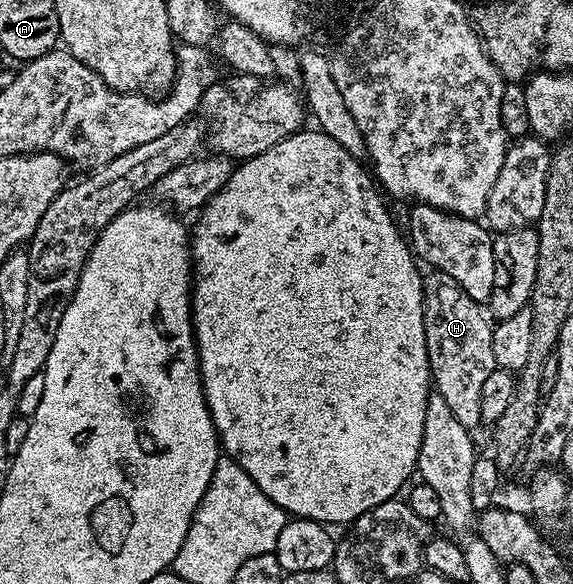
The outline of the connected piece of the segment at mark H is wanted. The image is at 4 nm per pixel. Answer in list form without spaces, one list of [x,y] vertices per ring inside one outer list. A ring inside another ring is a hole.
[[[431,273],[426,276],[423,289],[423,316],[425,317],[425,341],[427,342],[427,356],[431,362],[431,377],[434,390],[441,397],[445,397],[453,417],[461,421],[469,429],[475,429],[483,423],[481,417],[481,389],[497,368],[493,361],[493,341],[491,340],[492,320],[485,314],[484,308],[469,293],[457,285],[447,275]]]

